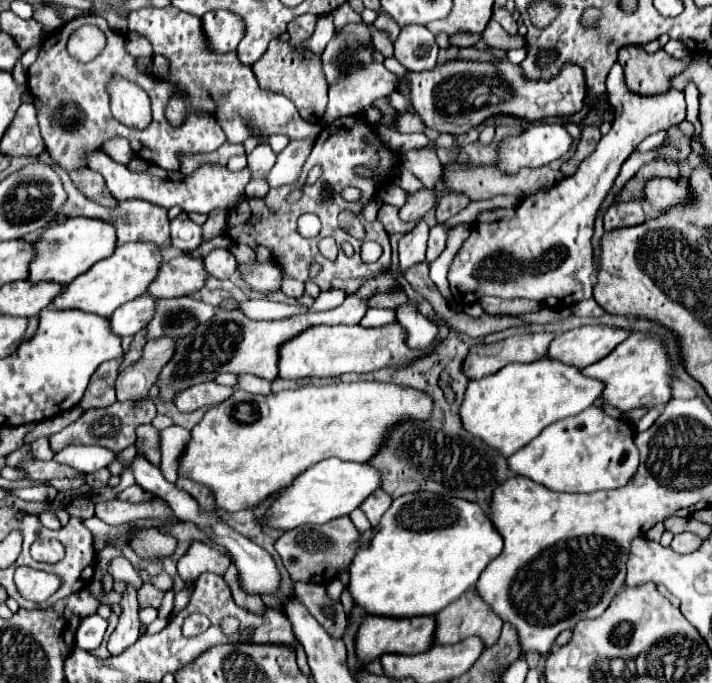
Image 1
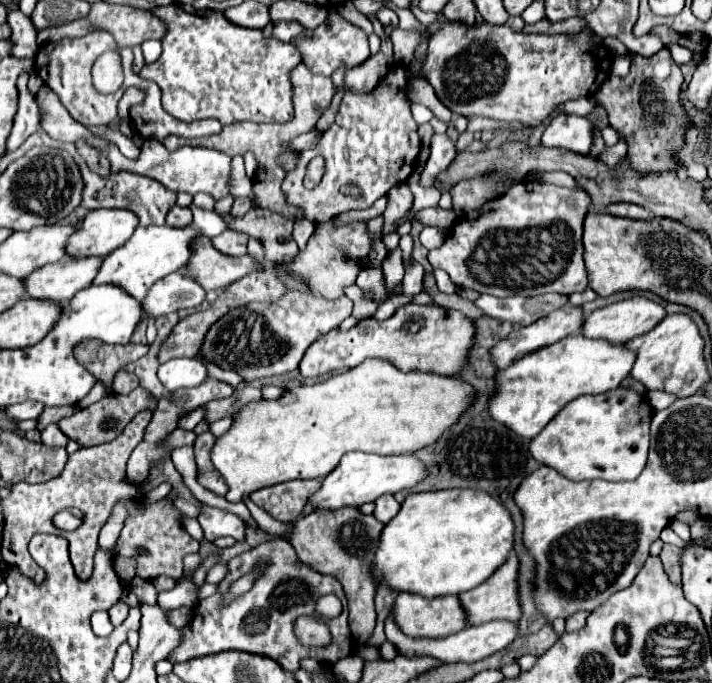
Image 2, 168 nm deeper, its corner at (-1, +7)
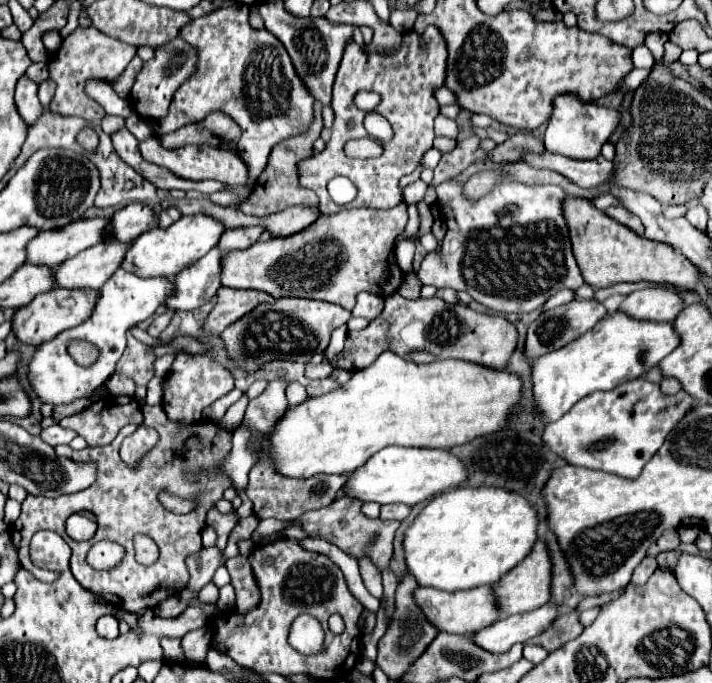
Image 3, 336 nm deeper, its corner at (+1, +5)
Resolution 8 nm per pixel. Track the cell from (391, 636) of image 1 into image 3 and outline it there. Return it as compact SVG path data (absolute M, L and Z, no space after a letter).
M480 585L480 587L468 589L468 591L454 591L454 593L440 591L434 587L420 587L416 591L416 603L420 603L420 607L424 607L428 621L432 625L436 625L440 631L460 633L460 635L476 633L482 627L488 627L502 617L492 585Z

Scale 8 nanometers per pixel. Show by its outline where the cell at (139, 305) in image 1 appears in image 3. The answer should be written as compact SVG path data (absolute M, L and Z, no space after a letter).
M214 247L208 255L192 263L188 269L180 271L180 275L176 275L174 279L178 293L174 295L174 299L168 299L166 307L174 311L192 311L208 303L220 289L220 267L224 255L226 251Z

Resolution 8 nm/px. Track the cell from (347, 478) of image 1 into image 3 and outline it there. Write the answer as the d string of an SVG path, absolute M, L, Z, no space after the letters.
M384 447L360 471L348 475L348 483L344 485L346 495L376 501L380 505L386 503L404 503L416 505L422 503L450 487L458 487L468 479L466 463L452 455L448 449L430 449L430 447Z

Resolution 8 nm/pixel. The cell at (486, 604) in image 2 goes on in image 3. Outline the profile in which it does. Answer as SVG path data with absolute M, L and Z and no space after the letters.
M538 541L534 551L512 571L508 571L498 583L496 583L496 599L500 605L500 611L504 615L514 615L514 613L526 613L534 611L550 601L550 589L552 589L552 561L550 561L550 551L544 541Z

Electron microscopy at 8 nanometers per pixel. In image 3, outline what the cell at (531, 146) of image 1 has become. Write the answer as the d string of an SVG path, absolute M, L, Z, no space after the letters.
M556 95L552 101L552 113L544 133L544 147L552 153L568 155L572 159L596 159L602 145L616 131L622 113L618 109L608 109L598 103L582 101L578 95Z

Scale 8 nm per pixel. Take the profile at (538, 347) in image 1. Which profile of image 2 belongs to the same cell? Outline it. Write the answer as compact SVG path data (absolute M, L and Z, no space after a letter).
M566 307L566 309L556 309L550 315L538 319L532 325L520 327L510 333L510 337L498 341L490 349L490 359L498 369L504 369L518 357L524 357L532 351L538 351L546 345L552 345L572 333L578 333L582 327L582 317L584 313L580 307Z

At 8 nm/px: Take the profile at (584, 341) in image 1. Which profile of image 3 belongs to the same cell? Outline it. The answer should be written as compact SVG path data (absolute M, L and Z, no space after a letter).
M654 285L642 291L630 293L624 299L620 311L628 311L630 315L636 315L640 319L674 321L682 311L682 307L684 307L684 301L680 299L676 287Z

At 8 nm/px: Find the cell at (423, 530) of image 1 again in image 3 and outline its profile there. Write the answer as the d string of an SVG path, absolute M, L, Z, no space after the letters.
M458 487L436 495L416 517L404 537L406 567L422 587L436 587L442 591L474 589L476 585L496 583L504 573L526 559L536 543L538 515L530 501L514 491L502 487Z

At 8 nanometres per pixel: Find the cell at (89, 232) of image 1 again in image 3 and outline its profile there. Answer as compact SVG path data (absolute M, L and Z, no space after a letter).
M130 203L114 213L108 229L110 229L110 237L124 239L124 243L130 243L142 233L150 231L156 223L158 223L158 215L152 213L152 209L146 203Z

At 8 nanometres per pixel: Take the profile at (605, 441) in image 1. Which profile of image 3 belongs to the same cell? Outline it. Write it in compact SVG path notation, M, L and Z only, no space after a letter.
M634 379L632 383L622 383L612 391L596 391L588 395L588 399L580 399L568 415L546 425L544 441L570 465L600 469L634 479L656 455L676 423L694 407L696 399L686 391L666 395L660 385Z

